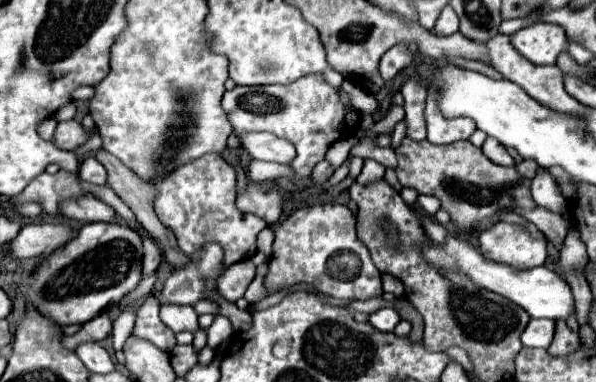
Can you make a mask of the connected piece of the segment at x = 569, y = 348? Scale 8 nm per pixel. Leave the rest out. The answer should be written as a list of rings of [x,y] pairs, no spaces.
[[[556,321],[556,323],[558,323],[558,327],[556,327],[554,341],[552,341],[552,345],[548,347],[550,355],[558,357],[558,355],[568,355],[568,353],[578,351],[578,347],[580,347],[580,337],[578,337],[578,333],[570,331],[564,321]]]

